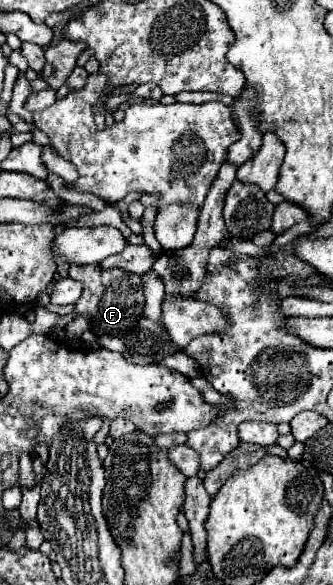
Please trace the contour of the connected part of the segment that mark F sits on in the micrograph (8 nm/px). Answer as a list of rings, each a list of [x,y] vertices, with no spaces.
[[[75,264],[69,268],[69,276],[83,284],[83,294],[75,302],[75,312],[79,316],[87,316],[91,320],[89,322],[89,330],[95,336],[117,336],[117,338],[123,338],[145,316],[143,314],[145,292],[143,292],[141,276],[123,272],[119,268],[101,270],[97,266],[75,266]]]

